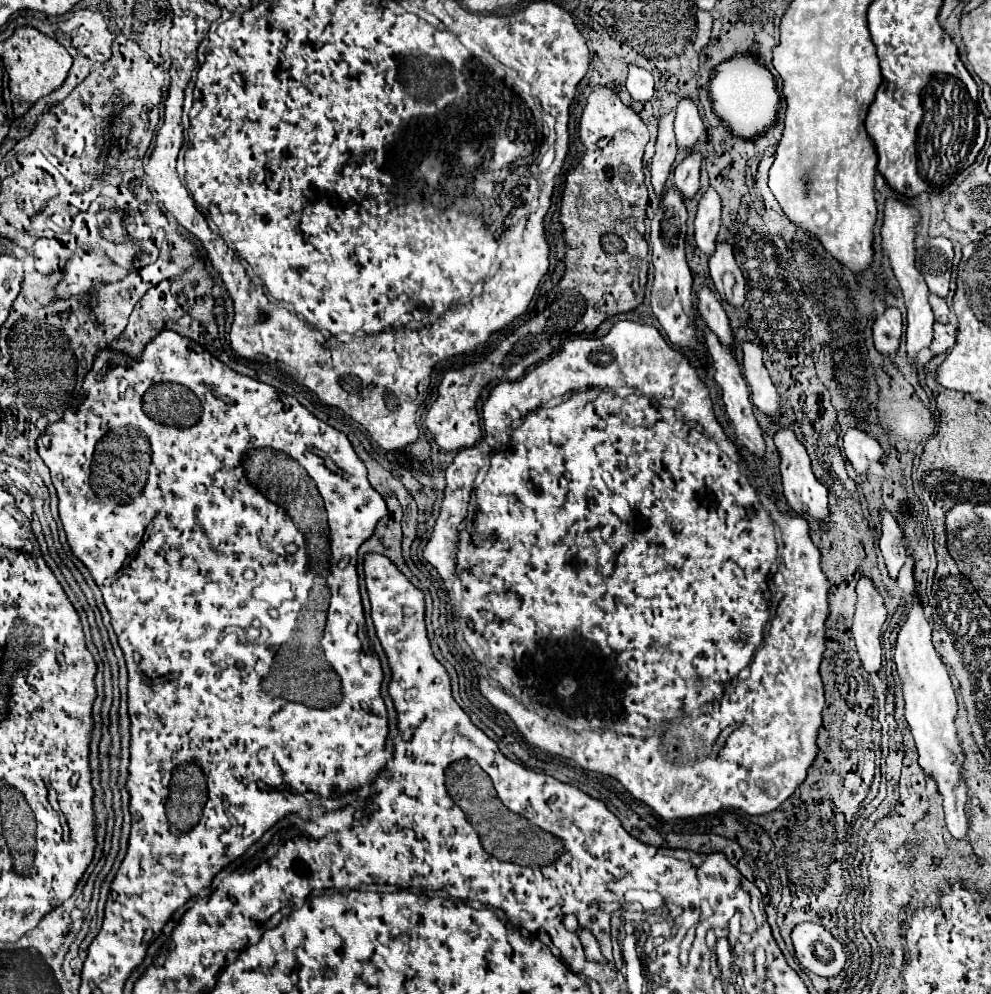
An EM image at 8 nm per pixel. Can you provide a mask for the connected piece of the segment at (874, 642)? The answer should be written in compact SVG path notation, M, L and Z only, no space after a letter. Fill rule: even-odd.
M860 577L856 585L856 615L852 625L852 635L856 641L858 655L868 673L876 673L880 669L880 627L886 621L884 597L878 593L876 585L868 577Z

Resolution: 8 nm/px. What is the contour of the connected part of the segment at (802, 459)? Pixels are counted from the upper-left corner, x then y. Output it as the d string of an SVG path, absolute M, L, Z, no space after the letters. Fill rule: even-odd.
M780 427L774 435L774 443L780 453L780 473L782 473L782 485L784 485L784 497L788 505L796 513L808 513L812 519L828 523L828 491L826 487L814 477L810 467L810 457L806 453L806 447L796 437L796 433L788 427Z

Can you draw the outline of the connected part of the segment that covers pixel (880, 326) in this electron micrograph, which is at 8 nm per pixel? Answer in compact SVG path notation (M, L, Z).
M888 307L882 315L874 319L874 345L880 353L890 355L898 349L902 337L902 315L896 307Z

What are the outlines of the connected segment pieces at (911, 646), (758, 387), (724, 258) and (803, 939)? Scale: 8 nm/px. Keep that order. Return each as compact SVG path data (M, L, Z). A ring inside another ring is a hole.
M914 593L914 597L916 597L916 601L912 603L906 623L902 625L898 639L896 639L894 663L896 663L898 675L900 675L904 703L906 703L906 721L912 729L912 735L914 735L914 741L918 747L920 765L926 773L932 775L932 779L938 785L938 791L944 797L944 813L946 813L948 831L956 839L964 839L966 829L968 829L968 819L964 813L968 795L966 795L966 783L962 777L964 753L958 745L956 727L954 727L956 697L954 697L954 689L952 689L946 665L942 663L938 651L934 649L934 645L930 641L932 625L924 617L922 599L918 593Z
M744 341L742 351L744 351L744 361L742 361L744 379L746 379L748 387L750 387L752 403L774 421L776 415L778 415L778 407L780 407L778 399L780 397L776 393L776 387L770 381L768 369L764 367L762 349L756 343Z
M716 243L716 251L710 257L710 277L724 301L736 307L744 303L746 281L734 259L734 247L730 243Z
M798 923L790 937L796 957L804 969L820 977L832 977L842 971L846 961L844 949L822 925Z

